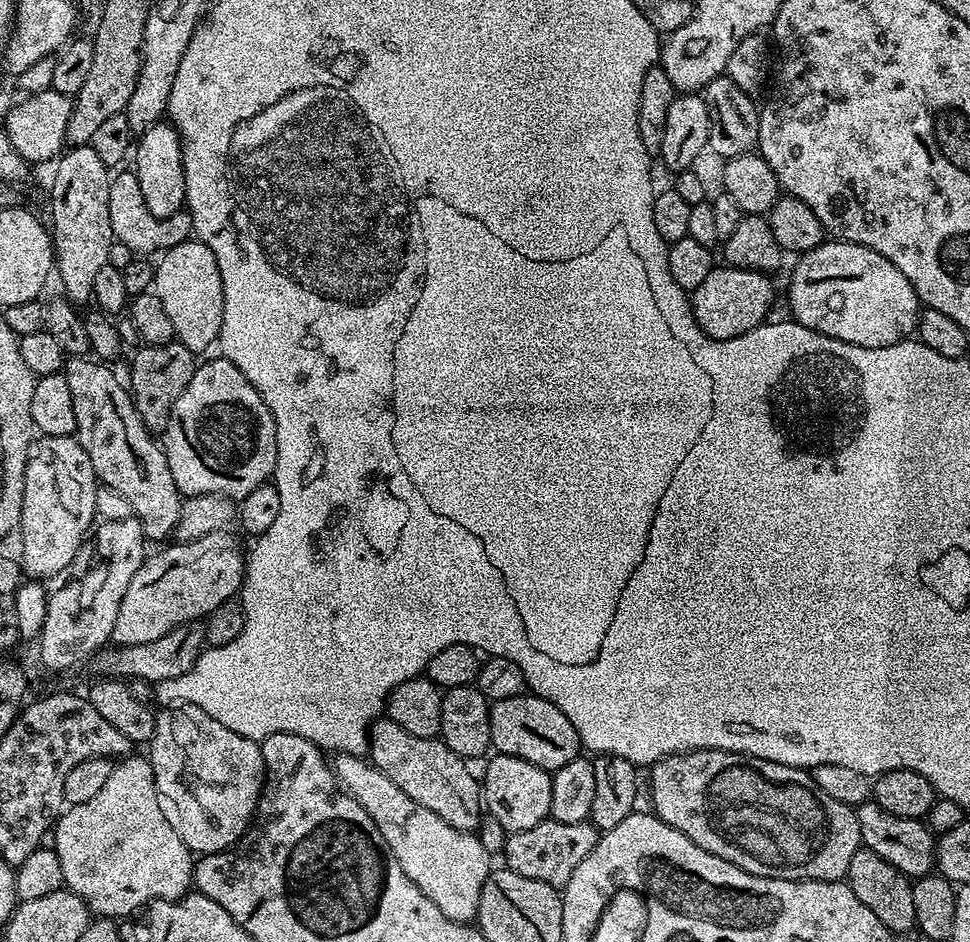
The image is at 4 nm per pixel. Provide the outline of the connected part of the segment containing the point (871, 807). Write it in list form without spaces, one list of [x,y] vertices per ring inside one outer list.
[[[871,798],[864,804],[855,805],[855,809],[863,847],[878,854],[878,858],[882,858],[909,878],[929,875],[935,869],[937,837],[924,820],[898,818],[898,814],[882,810],[882,806],[878,806]]]

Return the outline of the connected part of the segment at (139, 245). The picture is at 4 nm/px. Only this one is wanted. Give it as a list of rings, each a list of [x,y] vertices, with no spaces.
[[[117,171],[110,179],[110,230],[113,241],[128,246],[133,254],[160,254],[193,235],[192,216],[187,210],[175,212],[170,218],[154,218],[146,201],[142,199],[142,190],[138,186],[135,171],[124,171]]]

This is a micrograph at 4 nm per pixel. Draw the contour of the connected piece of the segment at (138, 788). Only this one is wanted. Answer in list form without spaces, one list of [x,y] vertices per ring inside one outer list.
[[[136,755],[121,759],[90,802],[71,805],[54,825],[64,888],[78,894],[89,911],[100,918],[128,916],[135,908],[143,909],[154,900],[181,900],[194,884],[194,854],[174,834],[170,822],[166,822],[166,814],[162,814],[162,806],[158,806],[151,762],[143,755]]]

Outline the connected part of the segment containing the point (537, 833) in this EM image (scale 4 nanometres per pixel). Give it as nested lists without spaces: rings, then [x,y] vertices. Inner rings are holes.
[[[546,819],[538,822],[538,826],[530,826],[530,830],[518,830],[511,833],[504,841],[502,853],[503,863],[514,874],[522,874],[522,878],[534,878],[534,882],[546,882],[546,886],[562,890],[570,882],[570,874],[578,870],[578,865],[590,850],[594,850],[598,839],[598,830],[588,820],[582,822],[558,822],[554,819]]]

